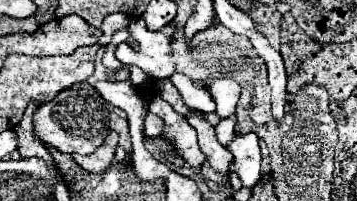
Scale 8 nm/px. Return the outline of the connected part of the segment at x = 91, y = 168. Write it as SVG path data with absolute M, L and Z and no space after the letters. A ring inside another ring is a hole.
M110 132L106 136L106 140L96 148L94 154L88 154L88 156L74 156L74 160L88 172L104 172L110 162L114 160L114 152L116 152L116 146L118 146L118 134L116 132Z

